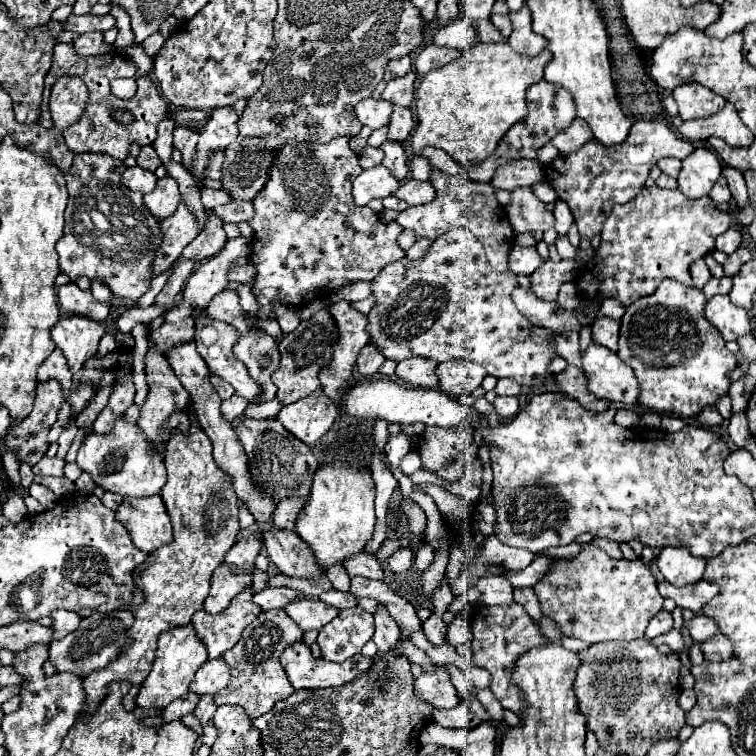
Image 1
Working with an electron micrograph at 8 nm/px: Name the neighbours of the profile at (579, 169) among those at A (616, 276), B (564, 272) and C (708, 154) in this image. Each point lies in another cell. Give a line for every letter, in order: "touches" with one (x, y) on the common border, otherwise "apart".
A: touches (619, 203)
B: apart
C: touches (690, 153)

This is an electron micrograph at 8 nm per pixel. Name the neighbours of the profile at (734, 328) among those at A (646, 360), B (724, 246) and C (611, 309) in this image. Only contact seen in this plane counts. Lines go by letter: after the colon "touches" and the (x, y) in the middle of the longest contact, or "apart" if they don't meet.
A: touches (712, 323)
B: apart
C: apart

